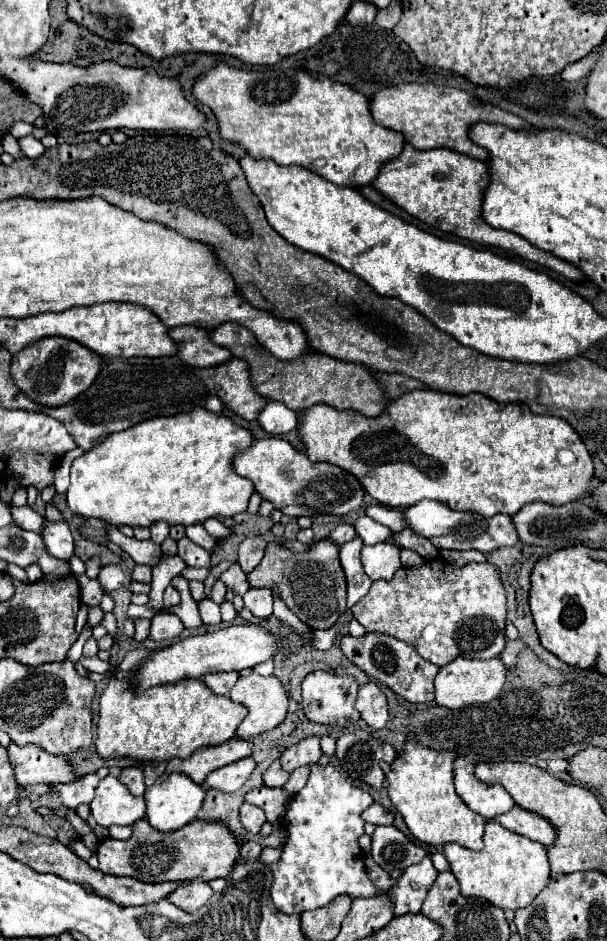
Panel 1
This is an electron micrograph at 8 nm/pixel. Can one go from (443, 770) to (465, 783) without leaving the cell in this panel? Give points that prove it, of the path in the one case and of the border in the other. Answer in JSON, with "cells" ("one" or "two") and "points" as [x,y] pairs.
{"cells":"two","points":[[455,769],[456,792],[472,812],[477,812],[487,819]]}

